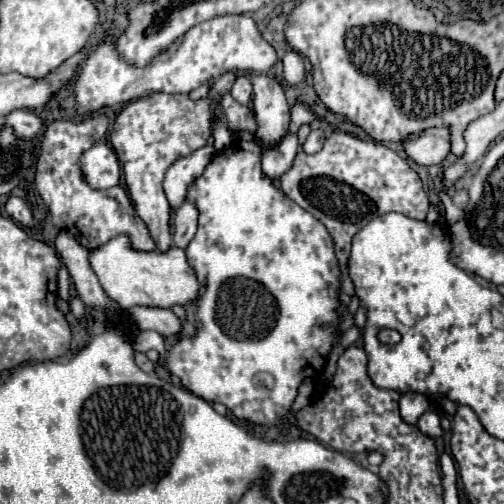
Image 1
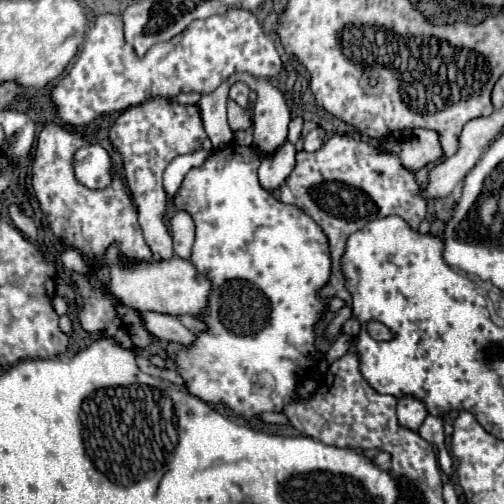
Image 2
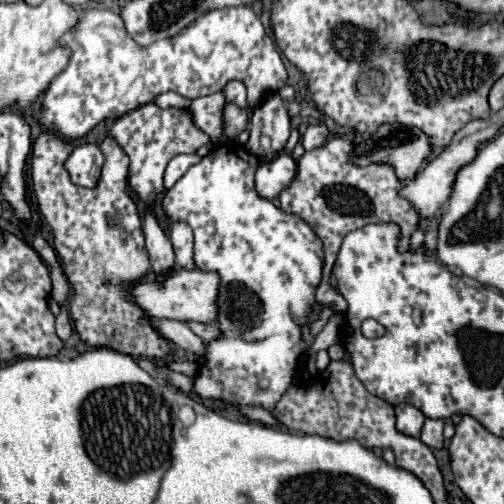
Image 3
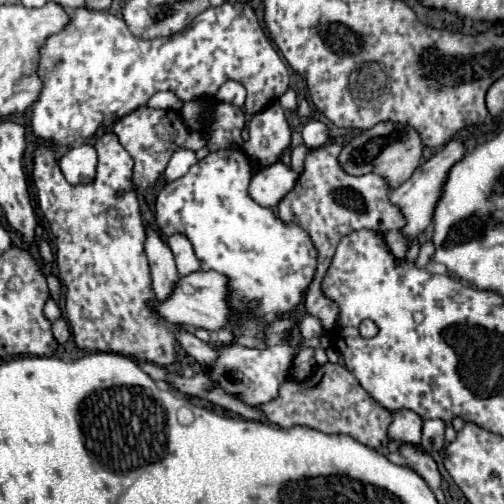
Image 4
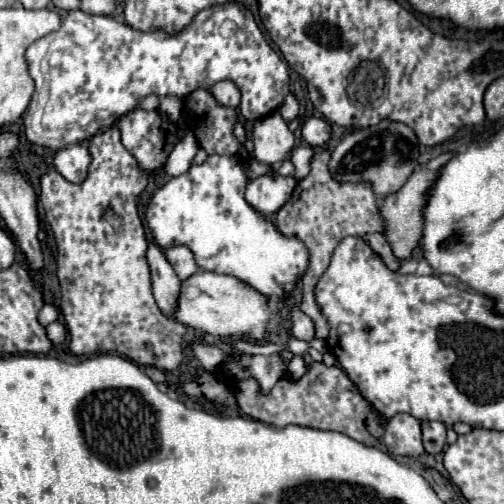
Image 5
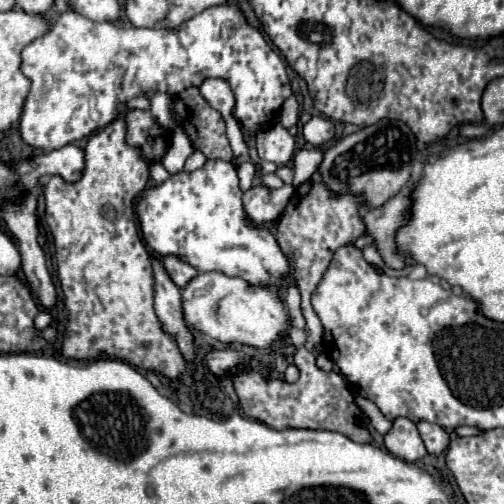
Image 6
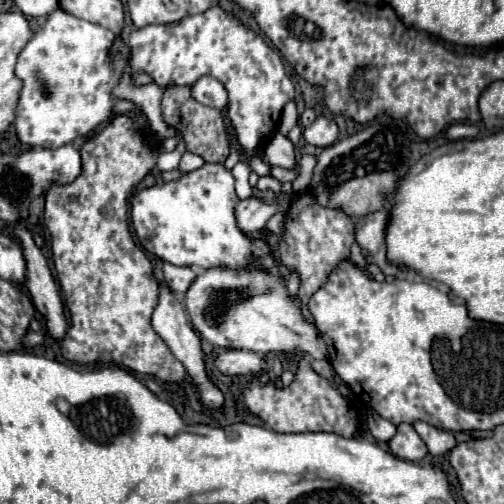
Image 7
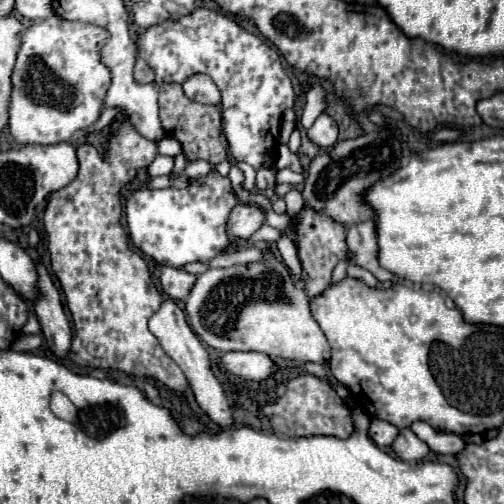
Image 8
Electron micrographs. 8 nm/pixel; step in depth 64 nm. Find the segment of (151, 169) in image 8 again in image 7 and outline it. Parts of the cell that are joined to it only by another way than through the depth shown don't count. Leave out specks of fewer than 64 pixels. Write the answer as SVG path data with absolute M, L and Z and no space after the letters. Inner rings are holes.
M178 134L178 146L176 146L172 152L162 152L160 158L158 158L158 162L156 162L156 168L162 170L162 172L166 172L166 170L176 170L184 152L186 152L186 142L184 142L184 138Z

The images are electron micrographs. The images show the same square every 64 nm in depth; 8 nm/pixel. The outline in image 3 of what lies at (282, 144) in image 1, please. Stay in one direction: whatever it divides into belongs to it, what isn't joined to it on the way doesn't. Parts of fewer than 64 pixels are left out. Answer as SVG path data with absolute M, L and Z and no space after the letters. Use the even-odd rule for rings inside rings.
M282 150L272 162L262 162L256 170L256 190L260 196L274 200L296 174L296 162L290 152Z

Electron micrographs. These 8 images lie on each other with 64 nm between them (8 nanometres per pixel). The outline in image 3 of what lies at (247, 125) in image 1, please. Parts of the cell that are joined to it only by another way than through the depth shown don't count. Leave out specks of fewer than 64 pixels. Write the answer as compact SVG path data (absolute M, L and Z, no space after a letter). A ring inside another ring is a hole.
M226 104L224 112L224 126L226 126L226 136L234 140L248 124L248 112L244 108L238 108L236 104Z

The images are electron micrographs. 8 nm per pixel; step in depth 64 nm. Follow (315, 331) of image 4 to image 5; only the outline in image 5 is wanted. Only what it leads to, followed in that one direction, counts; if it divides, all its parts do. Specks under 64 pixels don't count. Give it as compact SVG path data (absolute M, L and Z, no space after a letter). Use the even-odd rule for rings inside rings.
M294 308L292 322L294 322L292 334L296 336L296 339L310 341L314 337L314 322L308 316L304 316L304 312L300 312L300 308Z

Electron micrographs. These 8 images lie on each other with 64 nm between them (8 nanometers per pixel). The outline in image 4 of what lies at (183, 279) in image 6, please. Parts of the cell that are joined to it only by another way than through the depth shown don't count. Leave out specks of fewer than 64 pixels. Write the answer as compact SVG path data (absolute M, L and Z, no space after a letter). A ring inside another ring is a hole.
M176 232L168 238L168 246L172 248L172 254L176 258L176 266L178 266L178 272L184 276L184 274L190 274L190 272L196 272L200 270L200 262L196 260L194 256L194 248L190 244L190 240Z

